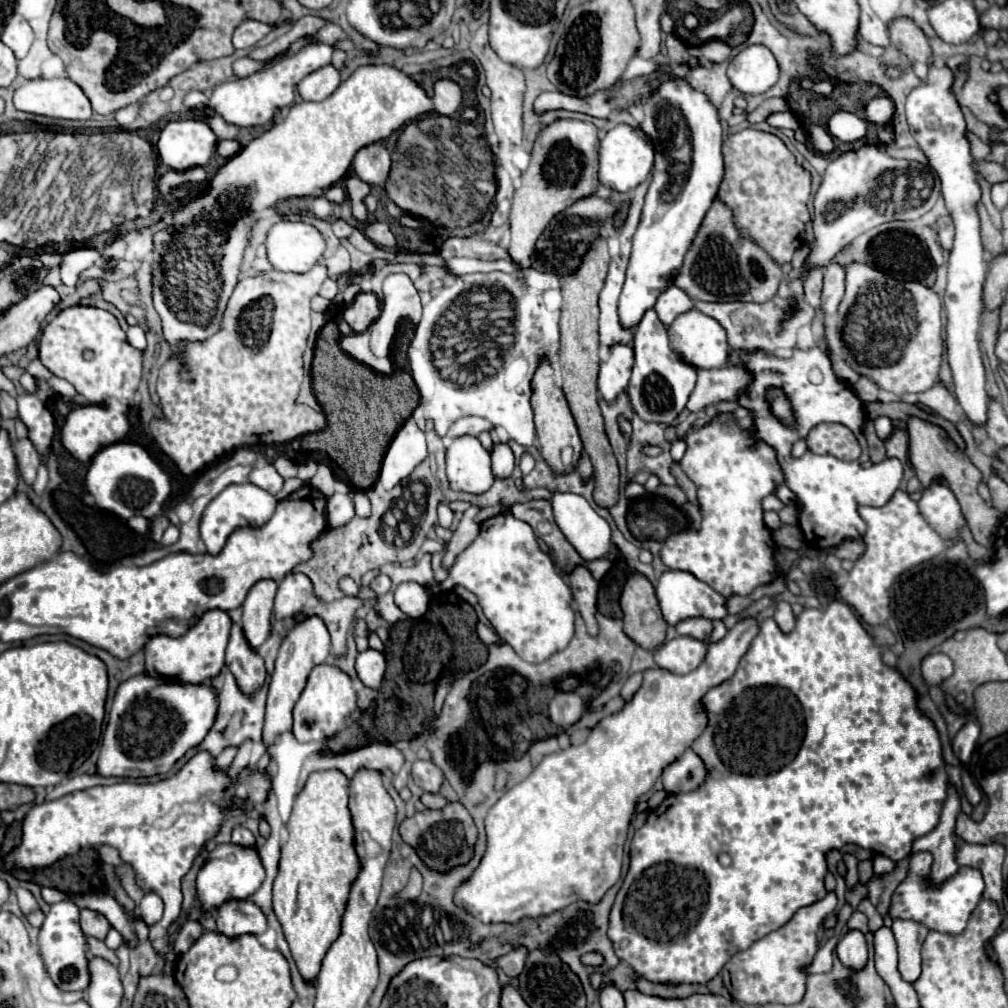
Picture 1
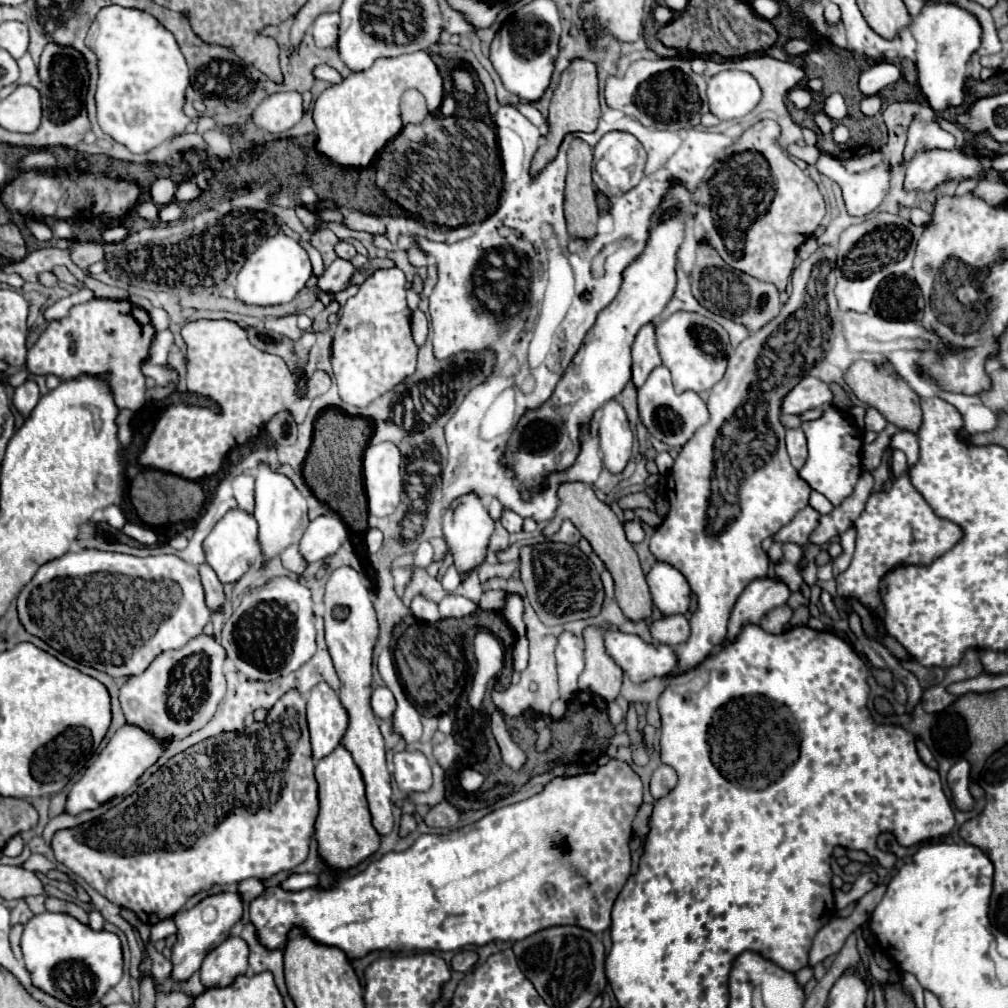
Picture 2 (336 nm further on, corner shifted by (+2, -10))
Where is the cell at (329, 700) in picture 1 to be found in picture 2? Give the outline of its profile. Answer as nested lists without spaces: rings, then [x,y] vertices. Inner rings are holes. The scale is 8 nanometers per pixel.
[[[319,683],[311,689],[307,699],[307,723],[315,759],[323,759],[341,743],[347,729],[347,711],[327,683]]]

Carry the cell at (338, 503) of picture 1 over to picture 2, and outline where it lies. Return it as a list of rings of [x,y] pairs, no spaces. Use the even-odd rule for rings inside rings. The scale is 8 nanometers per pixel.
[[[335,513],[329,517],[317,517],[303,533],[299,541],[299,553],[307,563],[323,561],[331,557],[345,539],[347,527]]]

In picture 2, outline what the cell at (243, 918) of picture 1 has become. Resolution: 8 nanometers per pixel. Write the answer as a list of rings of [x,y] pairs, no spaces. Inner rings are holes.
[[[239,937],[225,939],[219,947],[215,947],[201,963],[199,977],[205,989],[227,987],[235,981],[235,977],[245,975],[249,969],[247,963],[247,943]]]

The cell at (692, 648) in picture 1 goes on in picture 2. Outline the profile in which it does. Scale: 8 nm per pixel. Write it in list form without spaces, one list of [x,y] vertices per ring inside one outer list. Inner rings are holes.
[[[617,629],[605,631],[603,641],[607,655],[633,683],[645,683],[653,677],[667,677],[677,665],[673,647],[663,643],[645,643],[641,637],[621,633]]]

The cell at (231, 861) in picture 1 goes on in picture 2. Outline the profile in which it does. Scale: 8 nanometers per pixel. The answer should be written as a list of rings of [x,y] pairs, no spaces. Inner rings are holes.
[[[237,893],[211,895],[211,897],[203,899],[199,905],[195,905],[193,909],[179,911],[177,915],[173,915],[173,921],[177,925],[177,943],[173,945],[173,951],[171,951],[171,963],[173,963],[171,979],[187,981],[193,973],[197,973],[203,959],[207,957],[207,953],[229,937],[231,927],[241,921],[241,915],[243,915],[243,903]],[[209,911],[213,911],[211,921],[209,921]]]

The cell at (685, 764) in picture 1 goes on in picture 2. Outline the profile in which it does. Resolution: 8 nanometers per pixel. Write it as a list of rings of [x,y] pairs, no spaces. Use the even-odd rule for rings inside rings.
[[[659,765],[651,777],[651,795],[655,799],[665,797],[677,783],[677,773],[669,765]]]

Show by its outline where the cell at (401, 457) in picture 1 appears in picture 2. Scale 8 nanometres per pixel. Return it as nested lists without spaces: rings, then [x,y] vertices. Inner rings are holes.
[[[393,443],[371,445],[363,453],[363,483],[369,515],[391,515],[403,493],[401,451]]]

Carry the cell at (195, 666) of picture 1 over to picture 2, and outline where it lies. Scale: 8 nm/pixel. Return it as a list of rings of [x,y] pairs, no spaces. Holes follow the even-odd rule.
[[[199,635],[183,649],[165,651],[135,677],[129,677],[121,687],[119,701],[129,725],[147,731],[161,743],[171,739],[185,739],[211,721],[219,701],[225,695],[223,661],[227,659],[223,647],[213,637]]]

